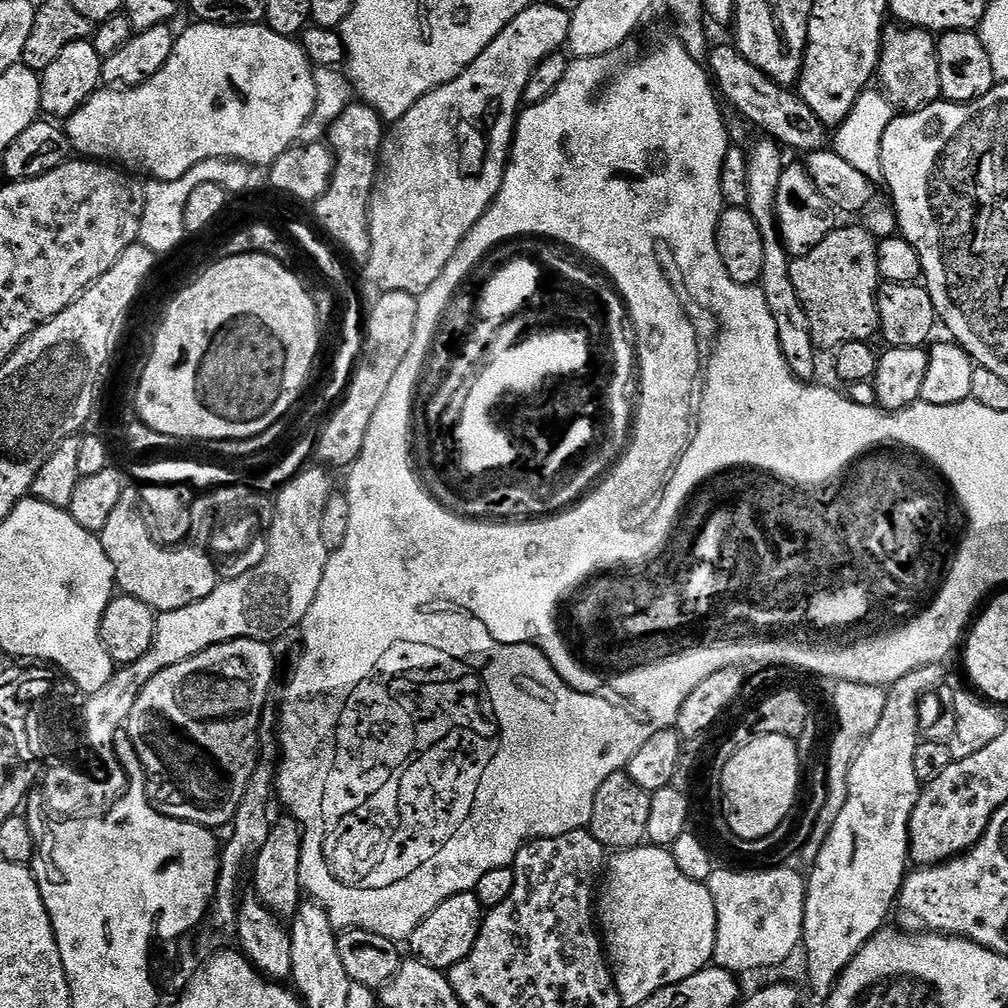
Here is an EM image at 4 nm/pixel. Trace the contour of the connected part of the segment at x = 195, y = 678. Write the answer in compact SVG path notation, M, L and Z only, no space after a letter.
M231 640L218 646L210 646L206 650L202 650L202 654L198 654L186 662L178 662L178 666L164 668L154 678L150 678L150 682L146 682L142 694L138 694L138 698L128 715L126 731L144 767L144 786L148 790L148 798L163 816L169 816L175 820L194 822L204 828L213 830L220 830L223 824L224 827L231 825L232 819L236 816L238 806L242 802L242 794L246 794L246 782L250 782L250 774L256 765L260 746L262 710L264 709L268 693L273 691L274 688L272 679L276 676L276 656L272 653L272 648L273 645L271 643L262 640Z

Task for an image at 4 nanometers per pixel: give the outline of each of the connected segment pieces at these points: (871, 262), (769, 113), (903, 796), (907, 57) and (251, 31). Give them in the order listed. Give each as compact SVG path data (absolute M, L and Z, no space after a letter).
M837 226L818 246L793 259L790 278L794 278L794 290L798 290L798 298L802 298L802 306L812 323L814 346L821 353L831 353L850 342L871 341L871 336L879 333L878 294L882 281L877 243L867 227Z
M735 43L720 44L717 48L715 45L708 53L706 68L719 95L725 101L728 99L750 123L757 124L765 137L801 154L829 147L830 129L818 118L818 114L814 114L814 110L810 110L810 106L806 106L806 102L791 87L774 82L774 78L758 70L754 62L737 50Z
M943 663L923 664L887 689L886 710L882 710L882 718L878 726L874 726L874 734L870 734L854 766L850 766L846 806L842 806L842 814L838 814L838 822L834 822L818 858L811 861L812 873L806 876L802 952L808 955L808 988L816 1006L827 1002L846 966L850 966L866 942L885 927L884 919L891 914L892 908L894 912L897 907L900 890L910 868L908 823L922 787L920 779L914 774L914 750L920 736L918 706L927 692L939 689L945 683L944 667Z
M885 27L880 49L878 88L897 113L917 112L936 103L940 95L937 37L925 28Z
M196 22L193 25L193 28L186 29L184 33L181 31L177 35L174 50L170 54L170 58L166 58L166 66L162 66L162 70L158 70L158 74L151 76L145 84L123 90L107 86L101 87L77 112L67 117L68 140L81 157L91 158L97 162L111 162L124 170L145 172L152 180L181 180L194 165L207 160L242 160L249 166L257 166L256 164L271 166L287 148L293 147L301 139L301 137L299 138L300 131L306 126L309 127L312 111L316 105L316 73L314 65L308 60L308 55L304 53L303 46L293 37L274 34L274 30L270 30L263 23L209 24Z

